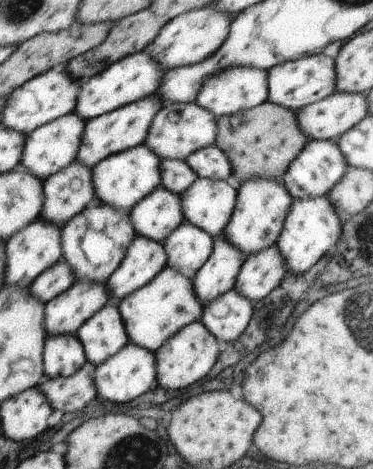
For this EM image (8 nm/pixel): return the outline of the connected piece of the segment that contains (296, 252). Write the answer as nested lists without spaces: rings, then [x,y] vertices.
[[[327,195],[314,199],[296,199],[292,201],[290,210],[284,219],[282,232],[275,244],[284,257],[284,265],[288,273],[300,275],[314,267],[324,255],[329,254],[342,235],[342,225],[336,207],[330,203]]]

